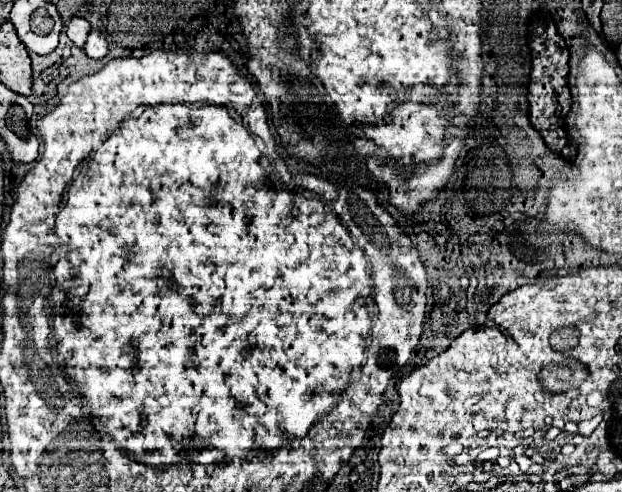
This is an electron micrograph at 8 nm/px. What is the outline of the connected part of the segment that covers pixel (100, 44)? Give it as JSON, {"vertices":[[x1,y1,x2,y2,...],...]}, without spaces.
{"vertices":[[92,31,92,33,88,35,88,43,86,43,84,51,86,51,86,55,88,55,90,59,102,59,102,57,106,57,106,53,108,53,106,37,104,37,100,31]]}

